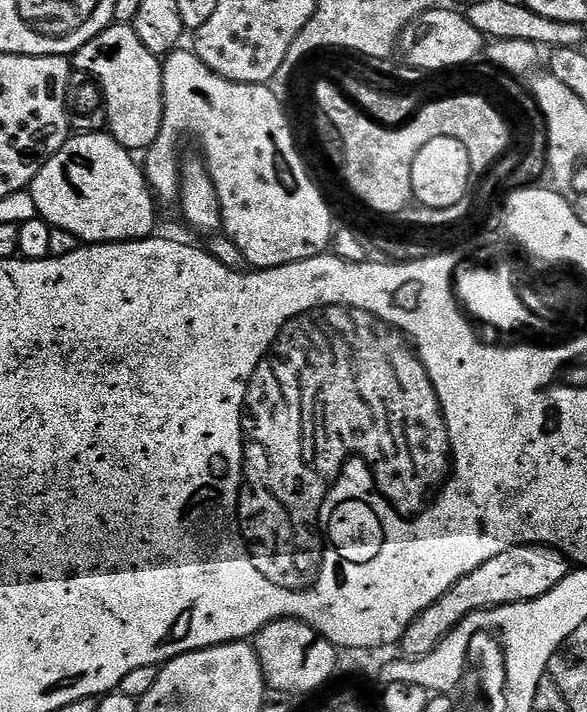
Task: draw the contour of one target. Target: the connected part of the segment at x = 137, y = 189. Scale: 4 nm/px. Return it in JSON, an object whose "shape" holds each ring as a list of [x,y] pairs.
{"shape":[[[107,131],[73,135],[31,182],[37,217],[88,244],[149,239],[156,228],[154,192],[143,167],[132,156]]]}

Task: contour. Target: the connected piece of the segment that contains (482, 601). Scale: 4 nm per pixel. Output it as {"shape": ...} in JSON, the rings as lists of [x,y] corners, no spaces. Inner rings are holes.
{"shape":[[[521,544],[518,548],[511,548],[502,554],[498,554],[490,562],[478,566],[464,580],[460,580],[438,602],[434,602],[416,621],[409,626],[406,634],[401,638],[398,648],[404,652],[405,657],[417,660],[430,650],[434,650],[458,625],[465,616],[472,613],[483,613],[491,609],[494,602],[500,602],[508,598],[521,600],[536,600],[542,594],[554,590],[558,582],[568,577],[570,561],[563,552],[552,546],[542,544]],[[508,595],[508,596],[504,596]]]}

